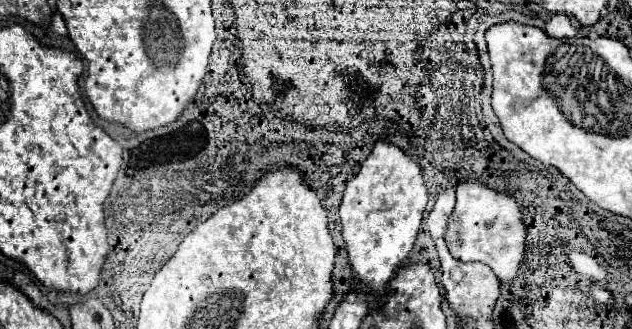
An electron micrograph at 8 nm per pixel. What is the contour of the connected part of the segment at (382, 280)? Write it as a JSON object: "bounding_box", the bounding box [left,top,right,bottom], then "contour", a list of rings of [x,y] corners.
{"bounding_box":[340,141,428,297],"contour":[[[378,141],[362,163],[358,175],[346,185],[340,203],[342,237],[346,241],[348,263],[358,281],[362,281],[376,297],[382,297],[396,269],[408,259],[428,203],[428,191],[422,171],[396,145]]]}

